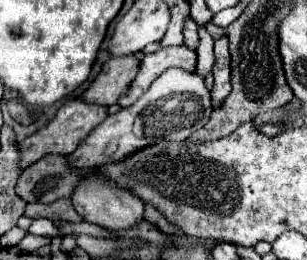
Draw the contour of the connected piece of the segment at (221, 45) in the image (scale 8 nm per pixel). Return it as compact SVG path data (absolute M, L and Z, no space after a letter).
M220 37L214 43L214 89L212 89L212 105L220 107L220 103L226 99L230 93L230 51L228 51L228 37Z

